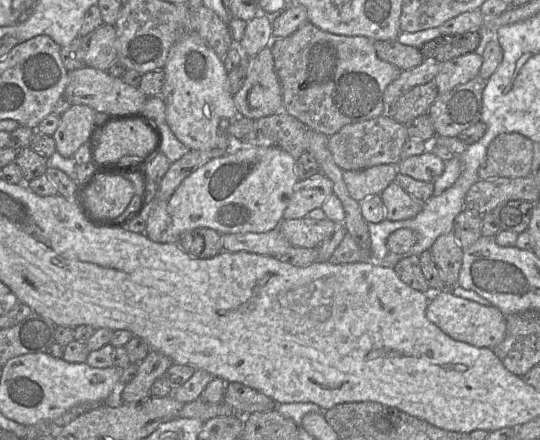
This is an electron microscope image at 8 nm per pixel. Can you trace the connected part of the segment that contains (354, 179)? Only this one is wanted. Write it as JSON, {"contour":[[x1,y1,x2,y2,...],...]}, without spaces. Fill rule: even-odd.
{"contour":[[376,165,360,171,343,171,343,180,350,197,361,202,380,195,398,174,397,165]]}

